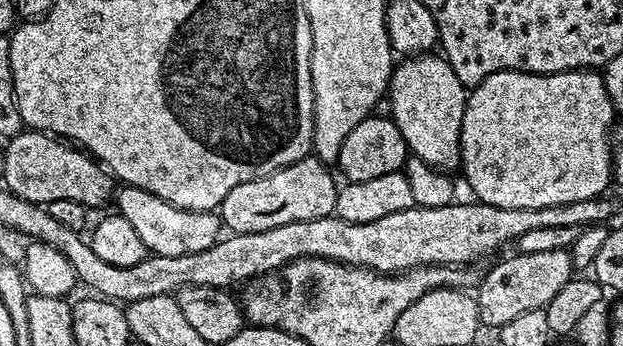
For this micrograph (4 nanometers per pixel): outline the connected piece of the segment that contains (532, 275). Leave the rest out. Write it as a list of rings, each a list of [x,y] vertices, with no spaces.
[[[569,249],[542,250],[538,254],[520,252],[500,260],[484,276],[476,301],[480,307],[481,325],[499,330],[506,322],[514,322],[518,314],[526,314],[535,308],[547,308],[550,298],[574,279],[572,254]]]

